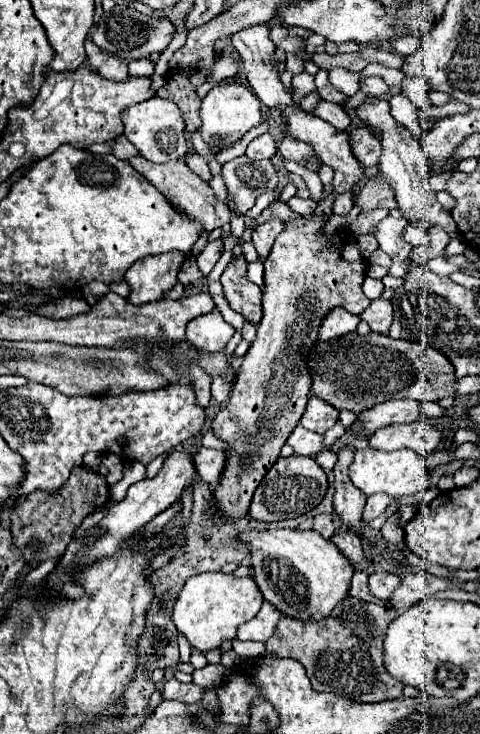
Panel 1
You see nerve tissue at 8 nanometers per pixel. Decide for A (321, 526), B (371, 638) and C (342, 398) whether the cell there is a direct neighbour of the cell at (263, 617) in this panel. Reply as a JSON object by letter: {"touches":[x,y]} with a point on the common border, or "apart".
{"A":"apart","B":{"touches":[274,630]},"C":"apart"}

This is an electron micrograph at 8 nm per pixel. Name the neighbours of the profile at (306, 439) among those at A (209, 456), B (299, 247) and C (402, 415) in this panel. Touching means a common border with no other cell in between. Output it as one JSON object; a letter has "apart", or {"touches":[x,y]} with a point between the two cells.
{"A":"apart","B":{"touches":[291,433]},"C":"apart"}

